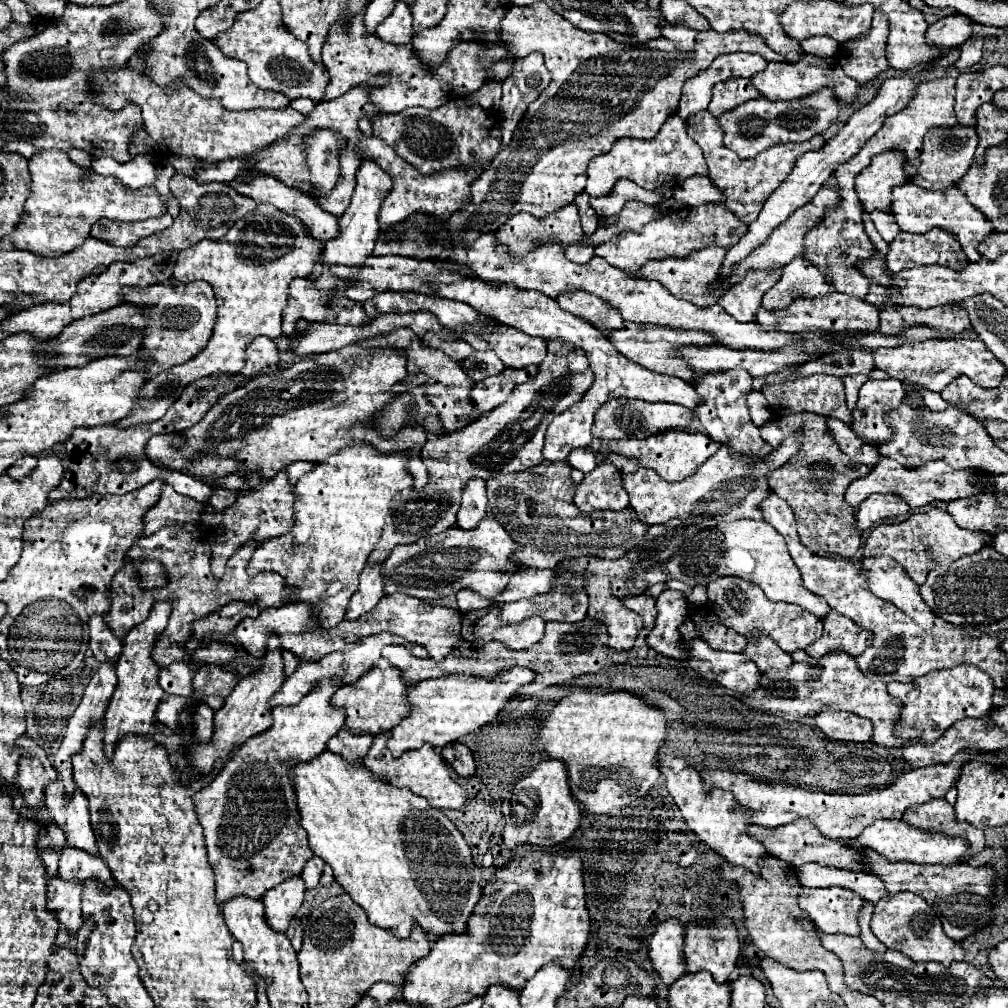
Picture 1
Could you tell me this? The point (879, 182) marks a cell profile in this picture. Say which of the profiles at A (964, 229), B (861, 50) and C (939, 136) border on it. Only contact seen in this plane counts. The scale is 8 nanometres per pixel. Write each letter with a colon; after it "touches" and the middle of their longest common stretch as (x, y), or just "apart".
A: touches (891, 193)
B: apart
C: touches (904, 171)

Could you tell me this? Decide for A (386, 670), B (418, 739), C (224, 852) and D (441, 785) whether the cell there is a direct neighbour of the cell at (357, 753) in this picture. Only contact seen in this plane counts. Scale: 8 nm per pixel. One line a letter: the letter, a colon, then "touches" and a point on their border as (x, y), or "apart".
A: touches (358, 732)
B: apart
C: touches (333, 736)
D: touches (368, 749)

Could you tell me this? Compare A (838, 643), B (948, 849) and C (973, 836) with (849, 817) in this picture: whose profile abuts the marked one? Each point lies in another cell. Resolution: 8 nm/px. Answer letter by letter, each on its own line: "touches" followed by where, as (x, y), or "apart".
A: apart
B: touches (875, 820)
C: touches (920, 803)

